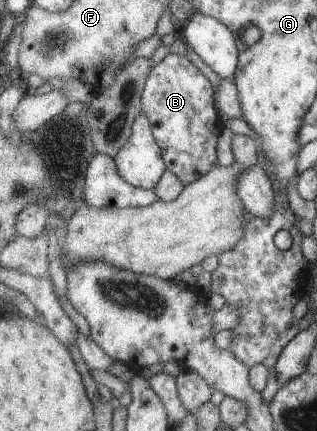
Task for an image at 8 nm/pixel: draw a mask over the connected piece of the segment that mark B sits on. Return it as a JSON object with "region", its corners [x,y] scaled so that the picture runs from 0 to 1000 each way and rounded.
{"region":[[[527,125],[470,162],[445,218],[442,260],[457,260],[489,332],[530,399],[596,429],[685,383],[681,327],[697,281],[662,190],[584,128]]]}

